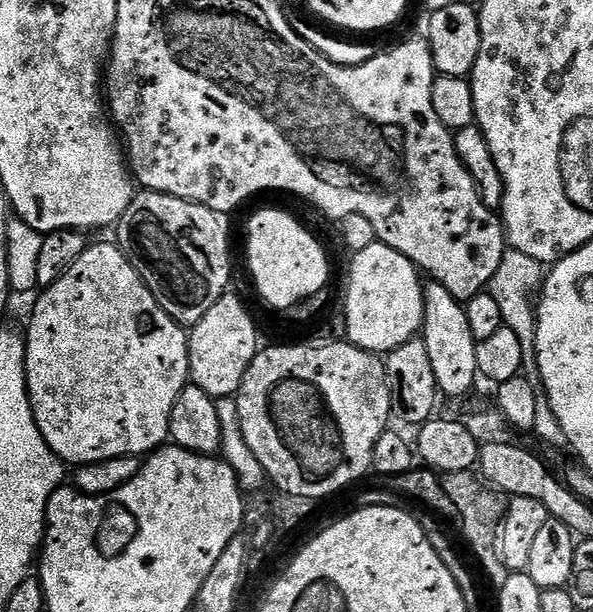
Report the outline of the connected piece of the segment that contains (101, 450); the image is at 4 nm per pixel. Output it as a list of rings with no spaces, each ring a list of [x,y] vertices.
[[[97,243],[94,247],[93,244],[86,246],[84,253],[72,265],[65,268],[59,281],[55,281],[40,292],[41,296],[33,307],[33,316],[29,319],[29,331],[27,330],[25,335],[25,376],[33,416],[39,425],[39,433],[43,433],[49,448],[69,465],[98,463],[128,455],[145,457],[156,451],[169,439],[171,409],[175,409],[179,393],[183,393],[183,389],[190,382],[189,336],[186,328],[175,322],[163,309],[163,305],[155,301],[155,293],[147,289],[143,277],[139,277],[135,265],[131,265],[131,261],[121,252],[120,247],[109,243]]]

